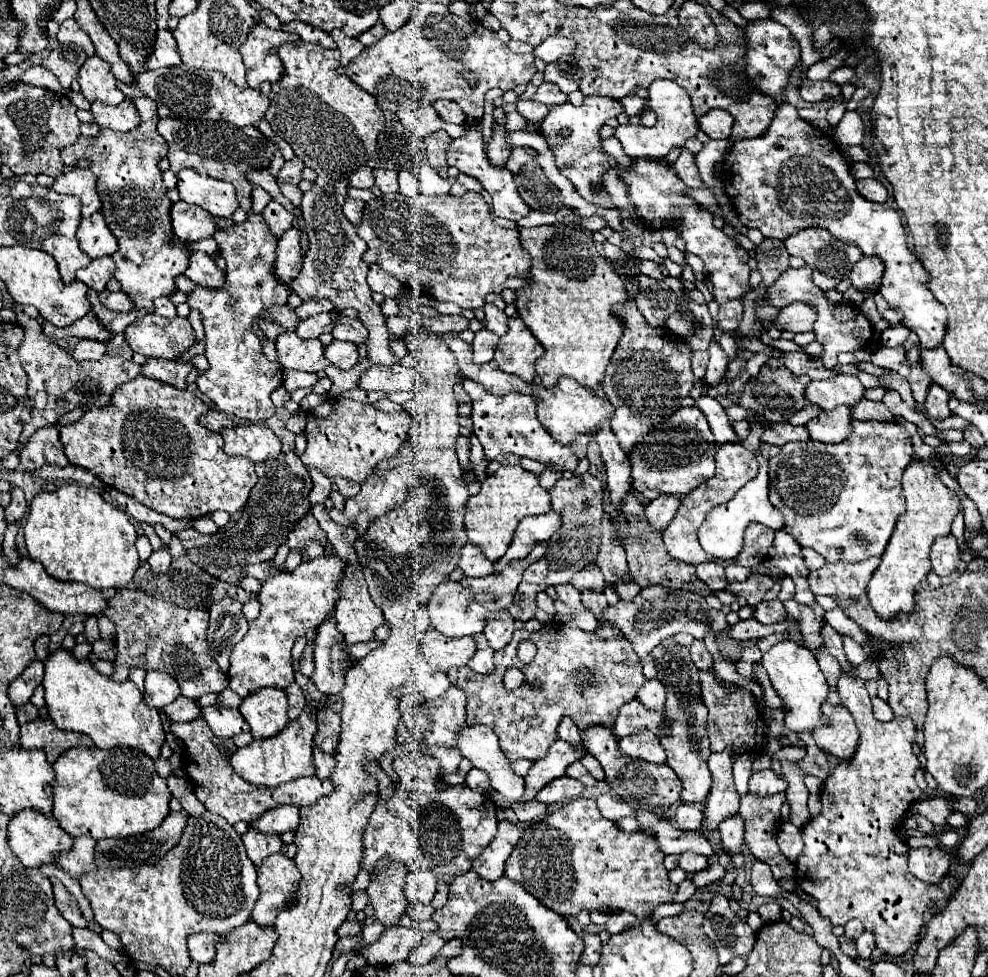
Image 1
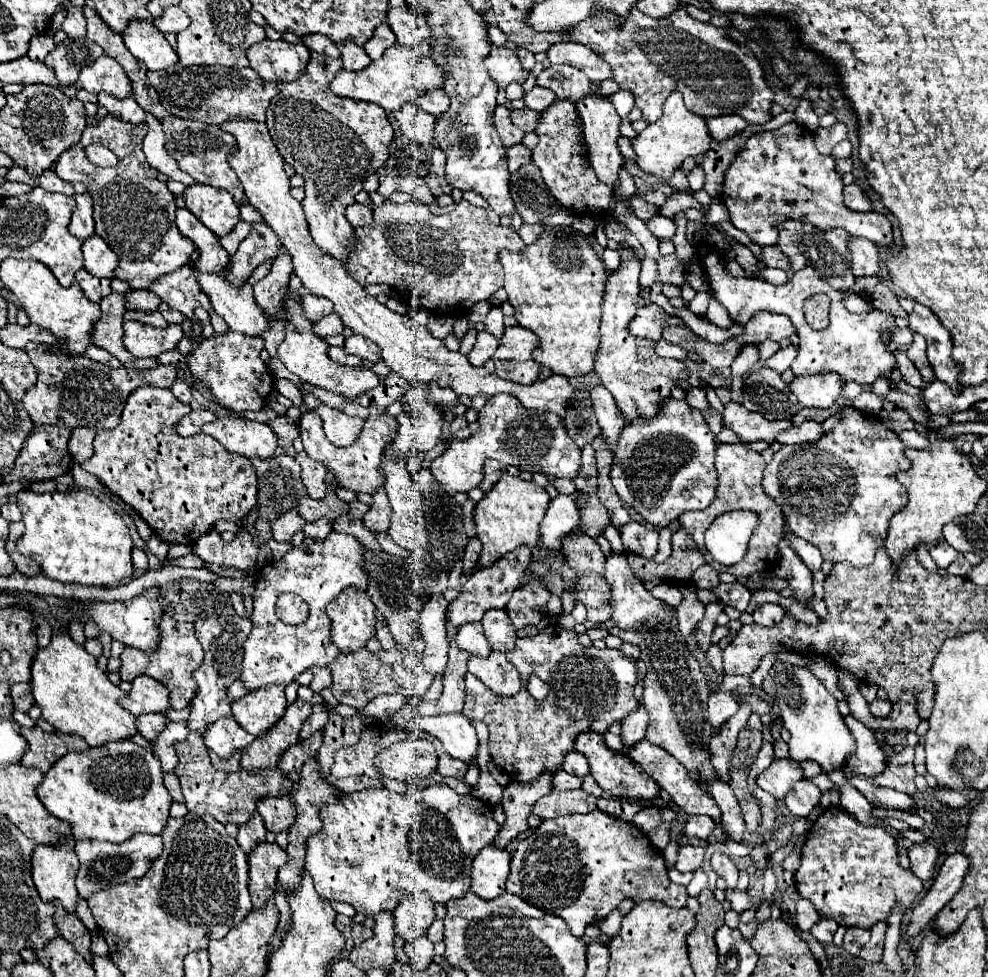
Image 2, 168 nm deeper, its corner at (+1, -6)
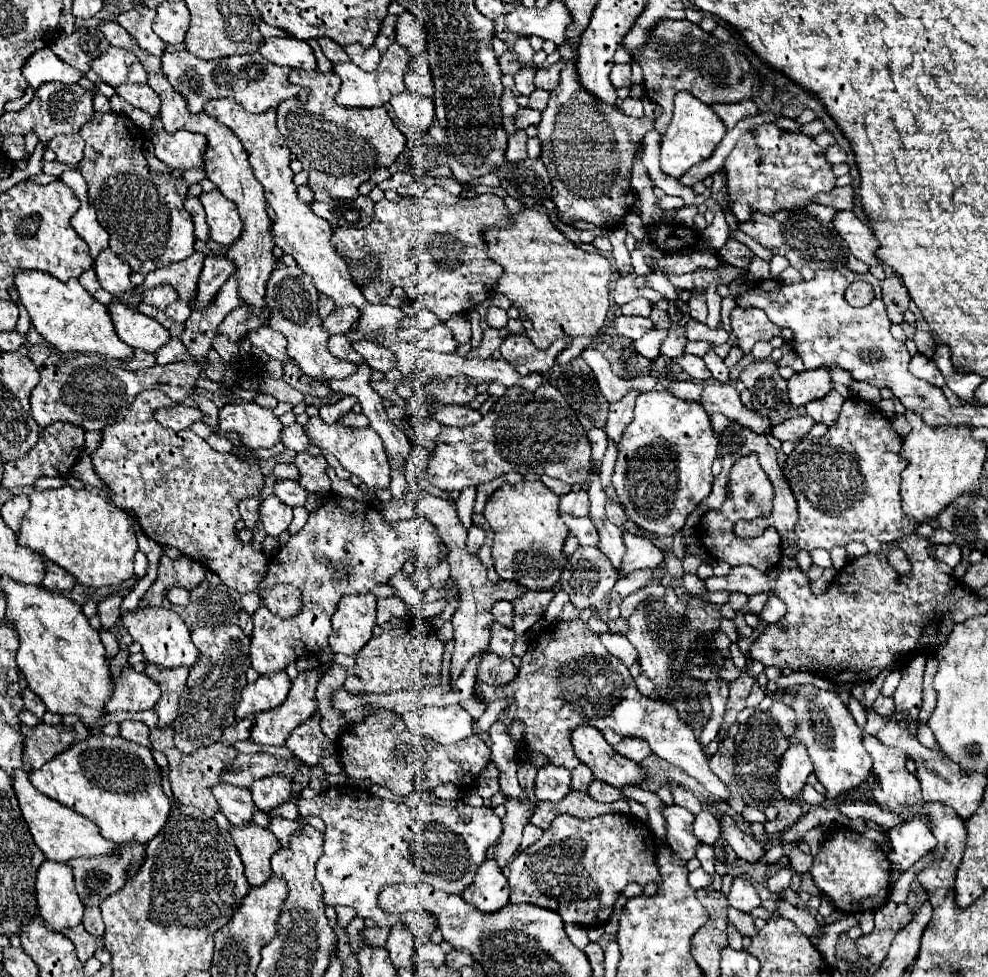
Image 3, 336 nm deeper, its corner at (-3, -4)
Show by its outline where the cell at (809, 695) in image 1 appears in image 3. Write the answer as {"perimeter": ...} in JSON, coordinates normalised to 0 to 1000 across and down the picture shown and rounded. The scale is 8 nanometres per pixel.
{"perimeter":[[[806,700],[804,704],[802,727],[806,729],[808,741],[798,759],[816,764],[824,780],[824,792],[838,809],[838,815],[846,817],[852,811],[860,811],[879,796],[883,786],[883,776],[872,762],[872,747],[844,706],[830,706],[822,700]]]}

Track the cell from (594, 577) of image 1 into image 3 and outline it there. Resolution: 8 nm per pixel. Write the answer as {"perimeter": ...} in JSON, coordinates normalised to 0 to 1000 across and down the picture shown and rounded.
{"perimeter":[[[569,528],[571,536],[577,542],[577,549],[585,551],[587,559],[605,559],[605,545],[599,536],[597,530],[579,530],[579,528]]]}

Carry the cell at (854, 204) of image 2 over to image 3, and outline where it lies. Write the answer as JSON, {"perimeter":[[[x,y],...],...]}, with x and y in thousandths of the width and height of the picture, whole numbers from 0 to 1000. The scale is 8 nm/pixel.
{"perimeter":[[[862,190],[844,192],[838,199],[828,199],[824,203],[824,207],[834,209],[834,211],[842,211],[846,215],[864,215],[864,192]]]}

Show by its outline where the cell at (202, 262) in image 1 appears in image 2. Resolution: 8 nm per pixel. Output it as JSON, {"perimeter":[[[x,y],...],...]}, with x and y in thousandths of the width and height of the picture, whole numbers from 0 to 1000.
{"perimeter":[[[196,274],[196,280],[200,282],[200,289],[204,297],[211,301],[219,321],[223,321],[235,340],[243,340],[249,344],[263,344],[267,338],[273,336],[269,323],[261,319],[261,313],[257,311],[257,305],[253,303],[255,291],[243,295],[237,299],[233,291],[229,291],[227,282],[217,282],[211,278],[200,278]]]}

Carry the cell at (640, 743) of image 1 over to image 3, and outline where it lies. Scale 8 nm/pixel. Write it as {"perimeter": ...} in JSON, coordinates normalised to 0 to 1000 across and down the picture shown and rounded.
{"perimeter":[[[729,831],[729,843],[731,843],[733,860],[741,866],[741,870],[745,872],[747,878],[751,878],[755,882],[765,882],[773,874],[771,866],[759,854],[751,852],[741,835]]]}

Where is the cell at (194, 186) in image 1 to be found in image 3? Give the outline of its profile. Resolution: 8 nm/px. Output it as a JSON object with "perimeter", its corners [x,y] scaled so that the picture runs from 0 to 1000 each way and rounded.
{"perimeter":[[[223,194],[204,197],[202,207],[209,215],[213,244],[221,250],[237,250],[245,237],[245,225],[241,221],[241,213],[229,201],[225,201]]]}

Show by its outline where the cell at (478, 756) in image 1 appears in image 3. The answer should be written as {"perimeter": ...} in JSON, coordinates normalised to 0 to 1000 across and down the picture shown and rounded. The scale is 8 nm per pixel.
{"perimeter":[[[464,721],[449,725],[417,727],[409,731],[407,737],[417,751],[435,753],[449,764],[480,753],[478,733]]]}

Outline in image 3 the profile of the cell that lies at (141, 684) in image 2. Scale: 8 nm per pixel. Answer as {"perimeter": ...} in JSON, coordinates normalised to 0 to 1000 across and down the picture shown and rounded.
{"perimeter":[[[132,682],[126,684],[123,692],[115,696],[115,712],[109,716],[107,727],[109,729],[142,729],[142,727],[152,727],[158,723],[162,714],[160,700],[150,694],[148,690],[136,688]]]}

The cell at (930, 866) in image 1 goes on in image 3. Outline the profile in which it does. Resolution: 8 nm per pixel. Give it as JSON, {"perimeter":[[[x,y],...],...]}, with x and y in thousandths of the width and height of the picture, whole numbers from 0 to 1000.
{"perimeter":[[[921,837],[913,845],[901,850],[903,872],[899,874],[903,888],[917,890],[921,882],[927,882],[947,866],[947,858],[931,837]]]}

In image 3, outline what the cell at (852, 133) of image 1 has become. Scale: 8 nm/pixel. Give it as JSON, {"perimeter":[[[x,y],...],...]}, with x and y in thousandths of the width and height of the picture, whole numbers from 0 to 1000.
{"perimeter":[[[840,149],[836,151],[836,162],[840,168],[850,168],[850,166],[856,166],[858,158],[850,149]]]}

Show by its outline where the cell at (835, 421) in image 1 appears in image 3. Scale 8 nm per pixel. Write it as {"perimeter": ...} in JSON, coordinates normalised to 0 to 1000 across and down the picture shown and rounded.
{"perimeter":[[[804,426],[800,430],[794,430],[789,434],[785,434],[781,438],[781,446],[787,448],[787,450],[802,450],[802,452],[808,452],[812,450],[824,436],[826,432],[820,428],[820,426]]]}

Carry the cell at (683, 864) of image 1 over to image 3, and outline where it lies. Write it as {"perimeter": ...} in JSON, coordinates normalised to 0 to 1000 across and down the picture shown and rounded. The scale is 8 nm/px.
{"perimeter":[[[674,825],[672,829],[674,837],[674,850],[676,850],[676,866],[692,880],[700,880],[704,876],[706,858],[700,854],[700,841],[702,833],[692,829],[690,825]]]}

